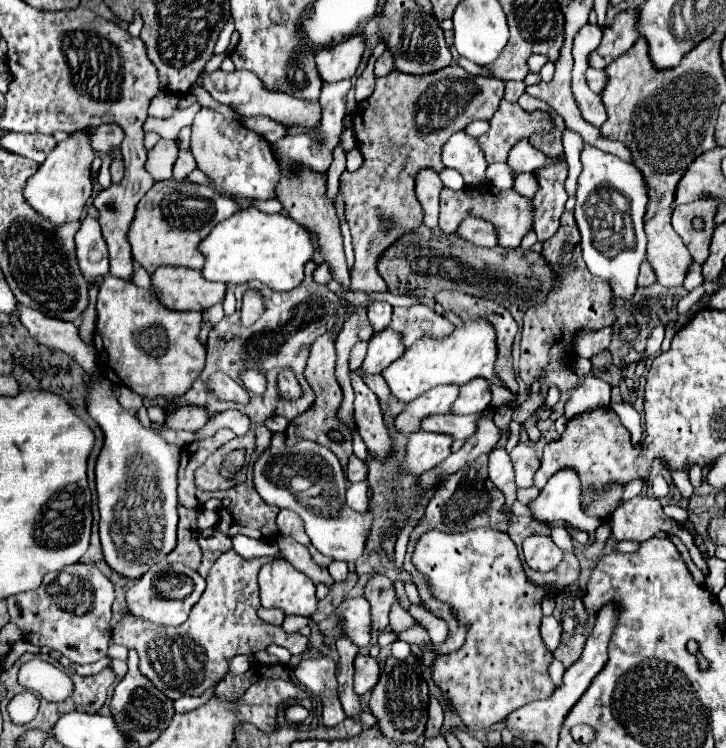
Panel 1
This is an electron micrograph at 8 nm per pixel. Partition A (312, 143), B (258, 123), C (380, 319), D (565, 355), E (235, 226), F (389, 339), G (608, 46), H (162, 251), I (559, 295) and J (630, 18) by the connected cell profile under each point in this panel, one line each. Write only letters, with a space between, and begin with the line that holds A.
A
B
C
D I
E
F
G J
H

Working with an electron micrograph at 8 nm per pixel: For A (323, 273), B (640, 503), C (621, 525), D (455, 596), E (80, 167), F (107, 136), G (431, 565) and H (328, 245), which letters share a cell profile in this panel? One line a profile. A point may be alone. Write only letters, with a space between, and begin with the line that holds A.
A
B C
D G
E
F
H

